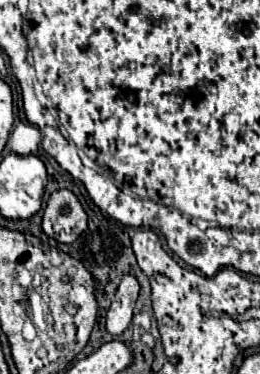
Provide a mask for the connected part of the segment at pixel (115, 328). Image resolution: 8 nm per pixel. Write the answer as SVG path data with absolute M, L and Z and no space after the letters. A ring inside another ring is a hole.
M127 274L123 276L119 288L115 282L107 282L107 286L103 288L105 294L115 292L111 308L107 310L107 318L105 318L105 330L111 336L119 336L127 330L127 326L131 324L133 318L133 308L135 308L135 300L139 296L139 282L135 280L135 276Z

